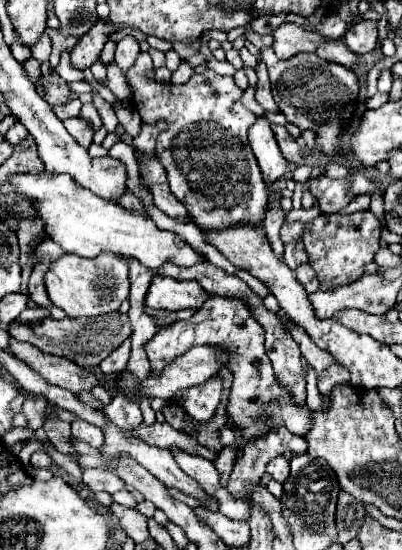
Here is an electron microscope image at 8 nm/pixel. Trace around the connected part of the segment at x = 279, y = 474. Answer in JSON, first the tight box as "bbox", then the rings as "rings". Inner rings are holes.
{"bbox":[267,456,289,482],"rings":[[[277,456],[267,464],[267,472],[273,476],[273,480],[285,482],[289,476],[289,462],[283,456]]]}

